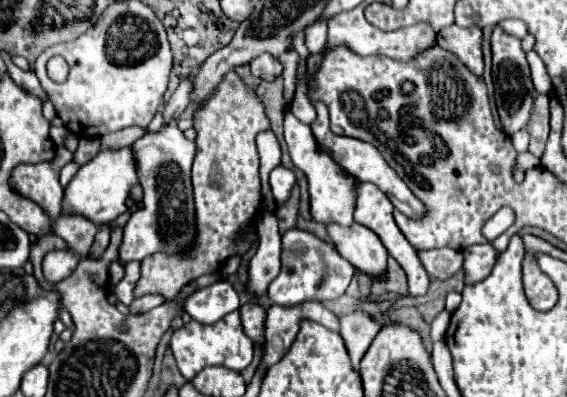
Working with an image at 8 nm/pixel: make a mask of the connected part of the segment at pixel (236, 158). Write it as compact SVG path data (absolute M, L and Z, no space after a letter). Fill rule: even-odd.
M228 71L212 97L194 111L196 157L192 163L192 185L198 225L196 243L184 257L146 257L140 265L140 279L134 287L134 297L162 295L166 301L170 301L188 281L206 273L216 273L226 257L248 251L250 241L256 235L250 239L238 239L238 231L244 229L260 209L256 135L268 127L270 121L264 113L262 99L238 77L236 71Z

